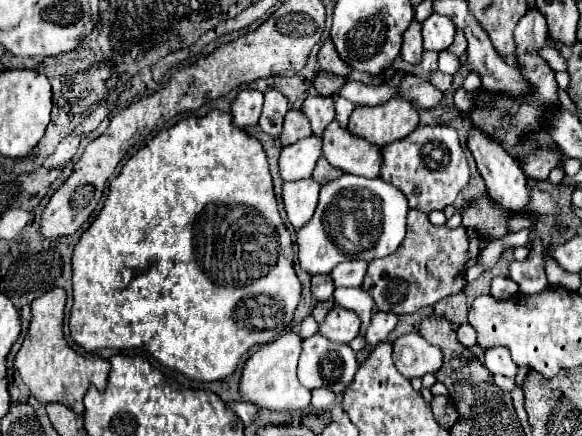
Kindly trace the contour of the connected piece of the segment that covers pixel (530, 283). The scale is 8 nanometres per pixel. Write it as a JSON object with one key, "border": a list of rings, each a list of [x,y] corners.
{"border":[[[529,227],[529,237],[531,237],[531,255],[525,263],[513,263],[509,277],[519,285],[519,293],[523,295],[535,295],[543,289],[549,287],[543,263],[545,263],[545,253],[539,241],[535,241],[535,227]]]}

